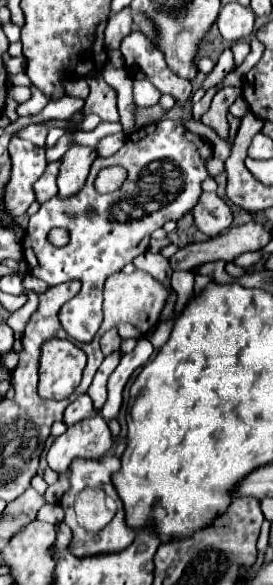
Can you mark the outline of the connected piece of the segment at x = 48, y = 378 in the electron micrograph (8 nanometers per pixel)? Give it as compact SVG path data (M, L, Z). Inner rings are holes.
M49 339L41 348L39 395L43 399L65 399L81 383L87 355L69 339Z

